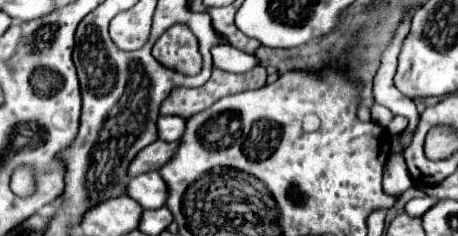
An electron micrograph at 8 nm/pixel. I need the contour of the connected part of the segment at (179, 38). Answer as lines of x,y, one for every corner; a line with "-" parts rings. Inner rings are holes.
174,25
163,33
152,48
152,55
183,75
197,75
202,68
198,41
187,25

